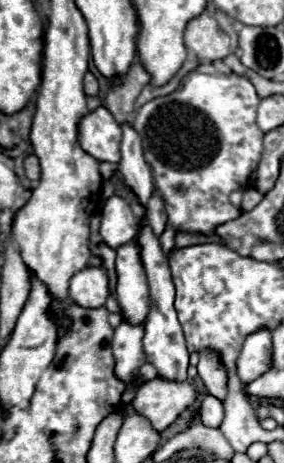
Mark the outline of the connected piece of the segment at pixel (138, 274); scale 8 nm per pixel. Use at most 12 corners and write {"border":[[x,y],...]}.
{"border":[[135,242],[117,248],[115,298],[137,326],[151,310]]}

